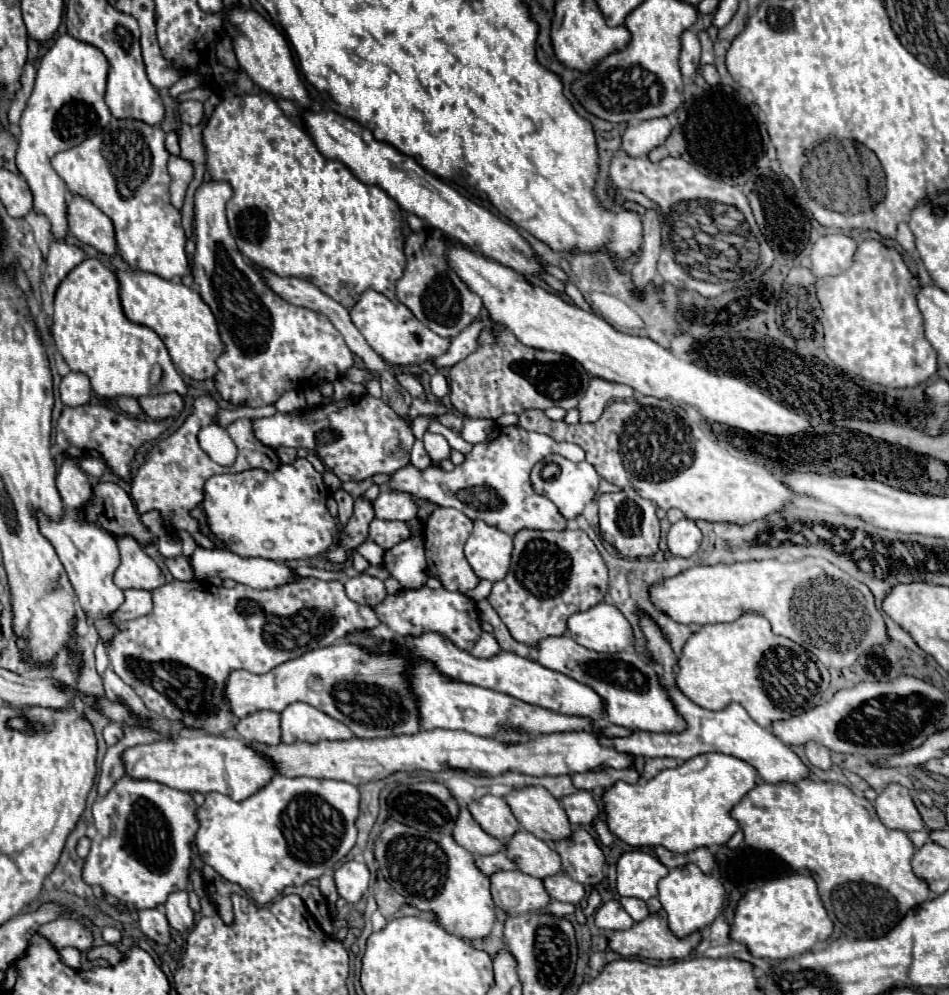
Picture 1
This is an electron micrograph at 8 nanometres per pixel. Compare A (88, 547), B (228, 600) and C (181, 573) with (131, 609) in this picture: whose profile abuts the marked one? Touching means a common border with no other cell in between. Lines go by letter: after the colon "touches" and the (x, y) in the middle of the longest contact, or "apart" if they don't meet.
A: touches (118, 607)
B: touches (142, 615)
C: apart

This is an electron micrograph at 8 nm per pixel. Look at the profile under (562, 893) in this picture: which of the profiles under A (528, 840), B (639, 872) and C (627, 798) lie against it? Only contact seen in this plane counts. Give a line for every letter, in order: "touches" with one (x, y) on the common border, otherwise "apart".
A: touches (552, 874)
B: apart
C: apart

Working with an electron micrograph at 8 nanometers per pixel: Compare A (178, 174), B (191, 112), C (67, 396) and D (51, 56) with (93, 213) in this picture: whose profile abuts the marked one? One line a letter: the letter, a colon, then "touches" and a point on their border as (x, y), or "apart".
A: apart
B: apart
C: apart
D: touches (66, 215)

